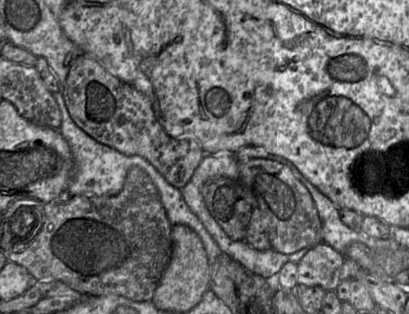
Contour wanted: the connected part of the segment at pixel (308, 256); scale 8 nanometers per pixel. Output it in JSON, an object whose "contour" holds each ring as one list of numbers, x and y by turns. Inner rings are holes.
{"contour":[[325,243,312,247,297,263,297,284,334,291,341,282,342,253]]}

